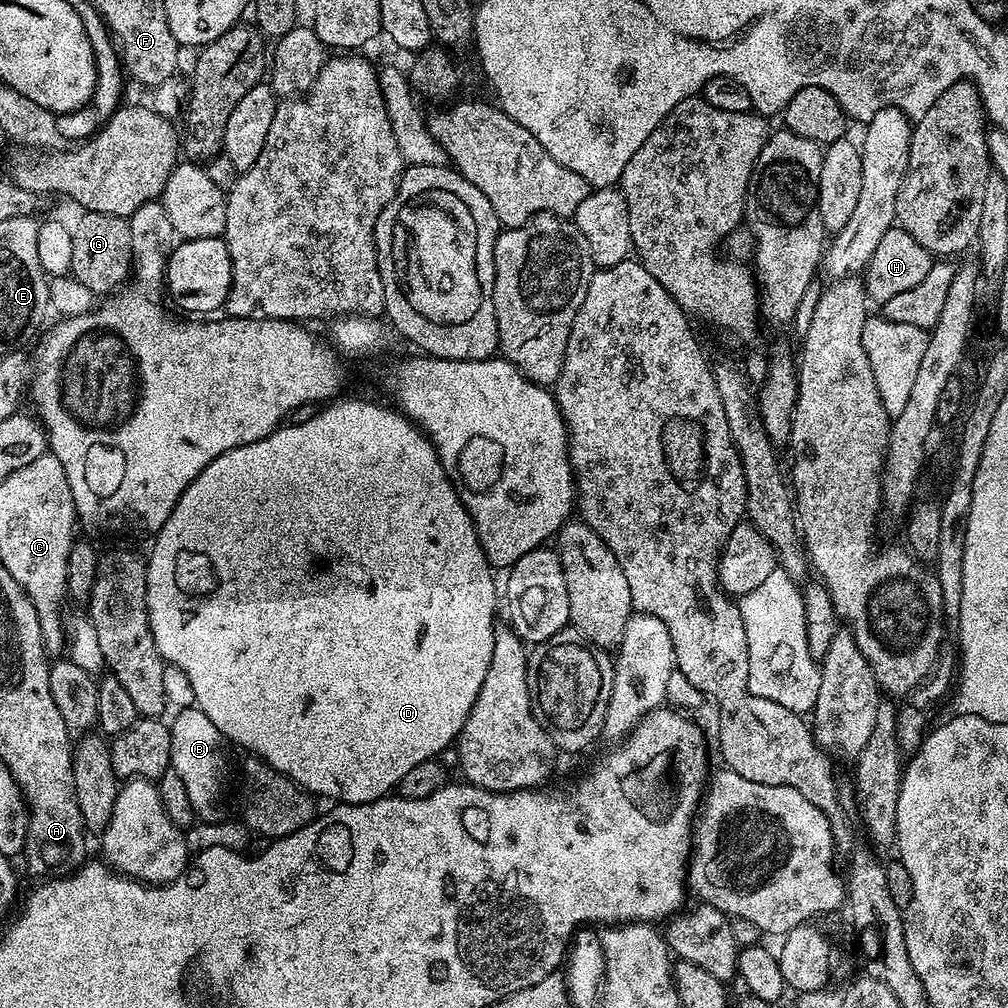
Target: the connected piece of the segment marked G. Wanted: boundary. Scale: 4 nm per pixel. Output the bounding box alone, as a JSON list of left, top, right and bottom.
[71,212,133,294]

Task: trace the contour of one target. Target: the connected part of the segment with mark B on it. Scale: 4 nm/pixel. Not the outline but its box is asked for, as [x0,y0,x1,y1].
[170,706,228,823]

